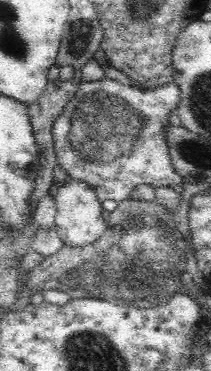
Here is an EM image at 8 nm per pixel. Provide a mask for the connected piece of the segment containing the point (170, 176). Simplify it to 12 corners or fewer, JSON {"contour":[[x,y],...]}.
{"contour":[[80,82],[56,165],[100,203],[183,180],[167,144],[181,89]]}

